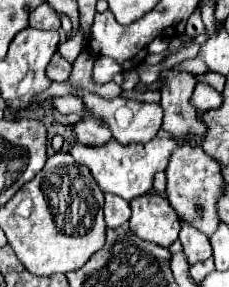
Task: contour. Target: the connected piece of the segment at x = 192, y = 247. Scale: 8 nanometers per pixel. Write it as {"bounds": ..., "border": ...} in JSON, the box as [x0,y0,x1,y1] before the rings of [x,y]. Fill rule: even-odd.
{"bounds":[179,221,212,265],"border":[[[189,221],[181,223],[181,233],[179,233],[179,241],[183,245],[183,253],[187,255],[187,261],[193,265],[197,261],[205,261],[212,257],[212,247],[209,243],[209,237],[205,237],[205,233],[201,233],[199,229],[193,229],[193,225],[189,225]]]}

